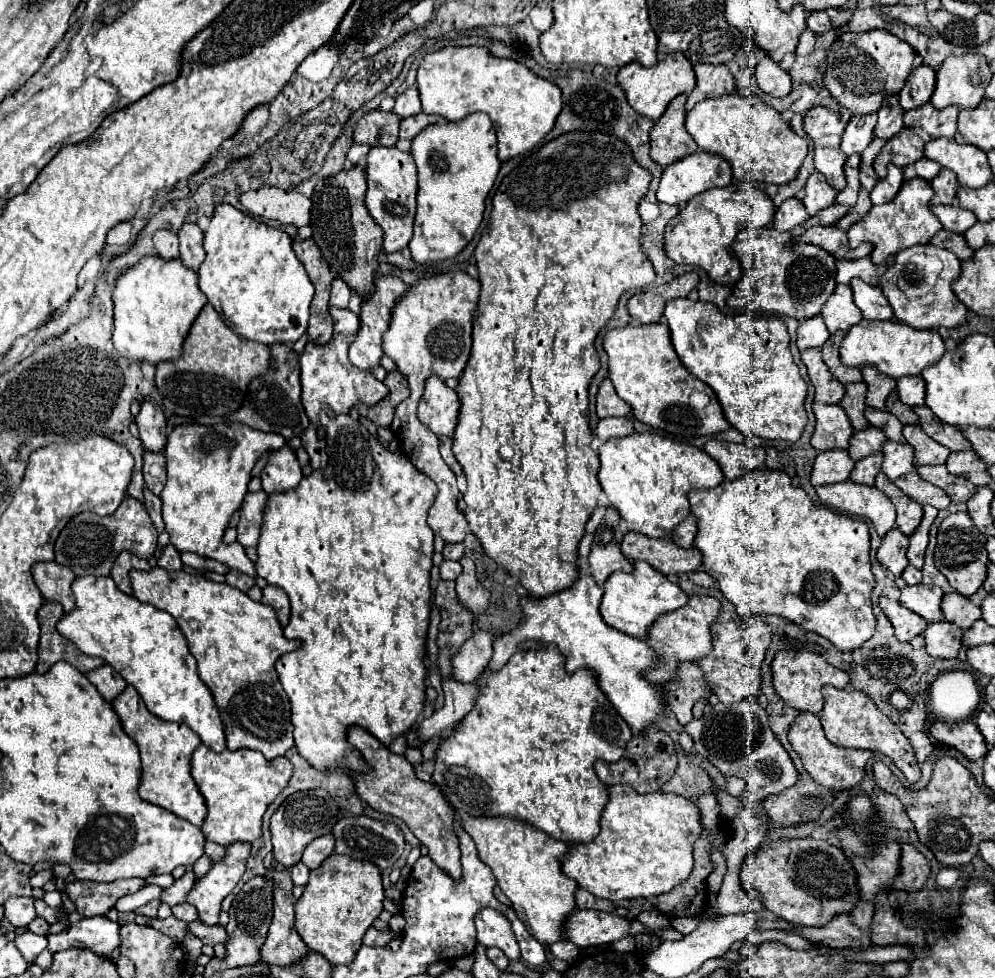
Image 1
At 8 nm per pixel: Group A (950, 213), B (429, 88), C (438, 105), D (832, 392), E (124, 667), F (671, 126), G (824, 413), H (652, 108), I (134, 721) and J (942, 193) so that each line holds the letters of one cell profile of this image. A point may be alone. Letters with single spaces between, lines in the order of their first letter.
A
B C
D
E
F
G
H
I
J

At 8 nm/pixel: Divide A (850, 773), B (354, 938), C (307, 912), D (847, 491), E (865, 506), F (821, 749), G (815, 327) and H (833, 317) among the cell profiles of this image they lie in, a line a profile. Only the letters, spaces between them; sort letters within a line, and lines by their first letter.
A F
B C
D E
G
H

